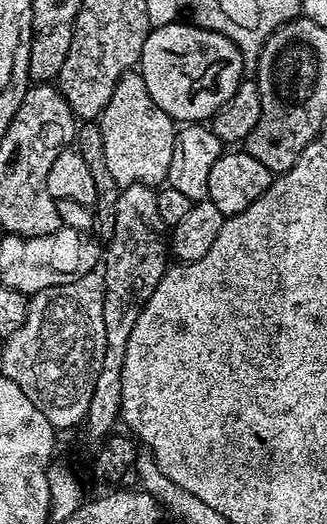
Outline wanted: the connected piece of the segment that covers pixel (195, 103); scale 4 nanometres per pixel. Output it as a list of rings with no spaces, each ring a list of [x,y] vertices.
[[[192,23],[150,28],[139,58],[139,72],[151,99],[177,123],[208,122],[235,95],[246,69],[235,42]]]

